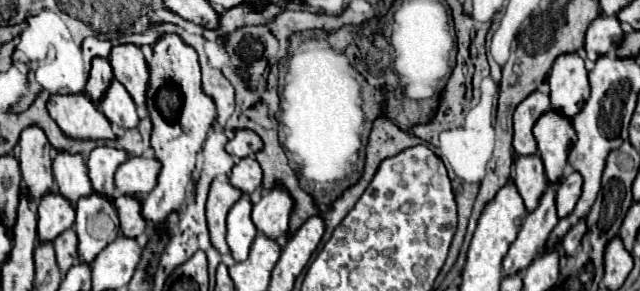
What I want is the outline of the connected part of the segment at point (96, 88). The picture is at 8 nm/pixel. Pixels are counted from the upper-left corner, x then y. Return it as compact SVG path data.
M94 57L92 67L90 67L90 75L86 81L86 93L90 95L92 101L98 101L102 97L102 91L106 91L110 79L112 79L110 63L102 57Z

